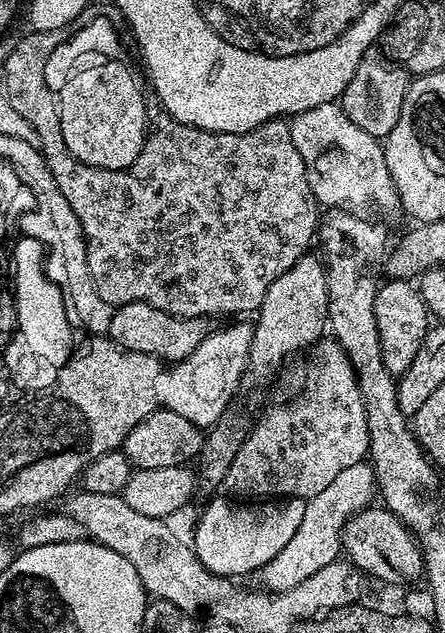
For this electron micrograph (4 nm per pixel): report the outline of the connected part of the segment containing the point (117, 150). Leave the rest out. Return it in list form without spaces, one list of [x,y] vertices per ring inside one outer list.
[[[92,20],[75,35],[73,32],[68,43],[69,46],[79,47],[78,51],[82,55],[97,51],[112,60],[94,63],[76,72],[62,88],[57,88],[60,133],[64,133],[64,145],[68,145],[68,153],[84,161],[84,165],[124,171],[128,165],[132,165],[132,161],[136,161],[146,140],[148,99],[142,96],[142,87],[133,69],[124,60],[118,59],[122,55],[122,47],[108,20]]]

